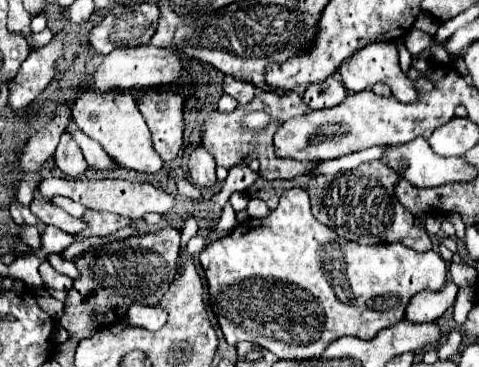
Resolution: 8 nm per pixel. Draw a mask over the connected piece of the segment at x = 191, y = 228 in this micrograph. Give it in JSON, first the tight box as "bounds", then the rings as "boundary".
{"bounds":[182,216,198,248],"boundary":[[[188,216],[186,218],[186,224],[184,224],[184,230],[182,230],[182,248],[188,244],[188,240],[192,236],[196,236],[196,232],[198,232],[198,224],[196,224],[194,216]]]}

